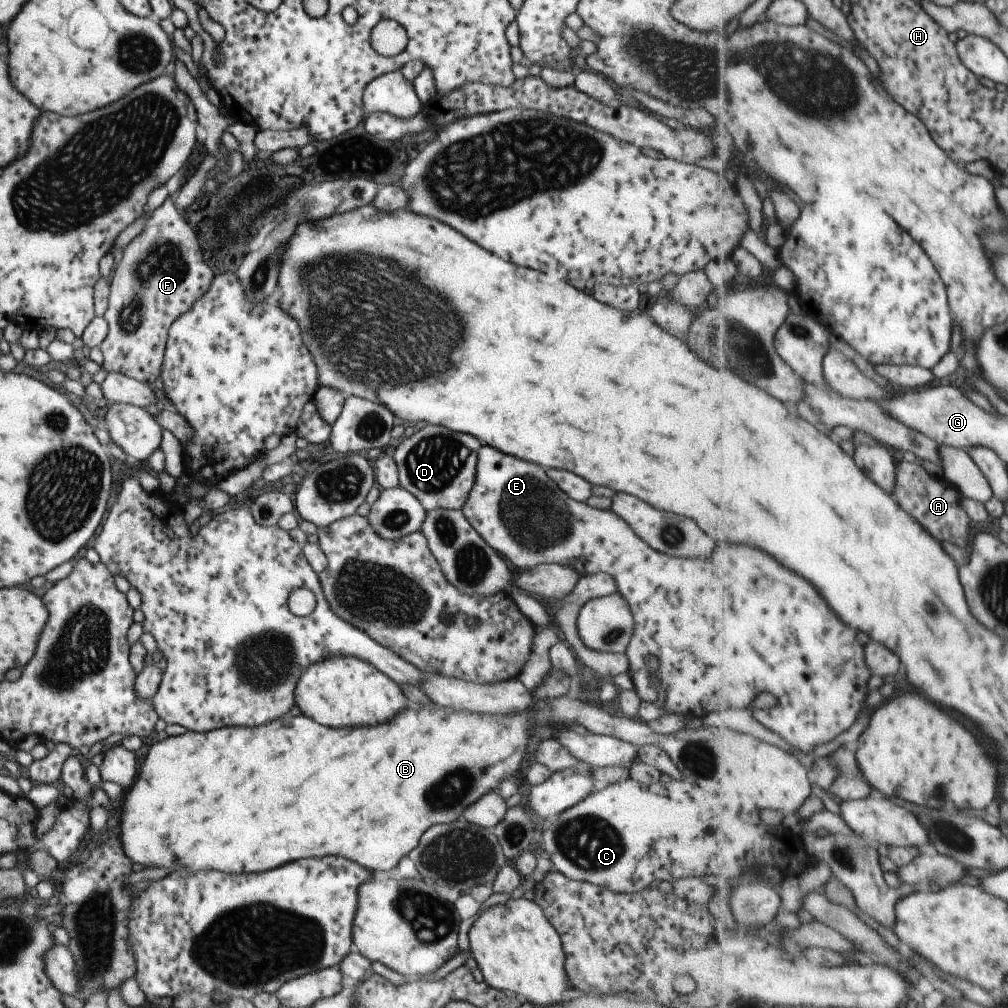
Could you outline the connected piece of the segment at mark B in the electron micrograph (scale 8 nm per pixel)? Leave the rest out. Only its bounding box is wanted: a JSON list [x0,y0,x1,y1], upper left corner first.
[116,708,534,874]

